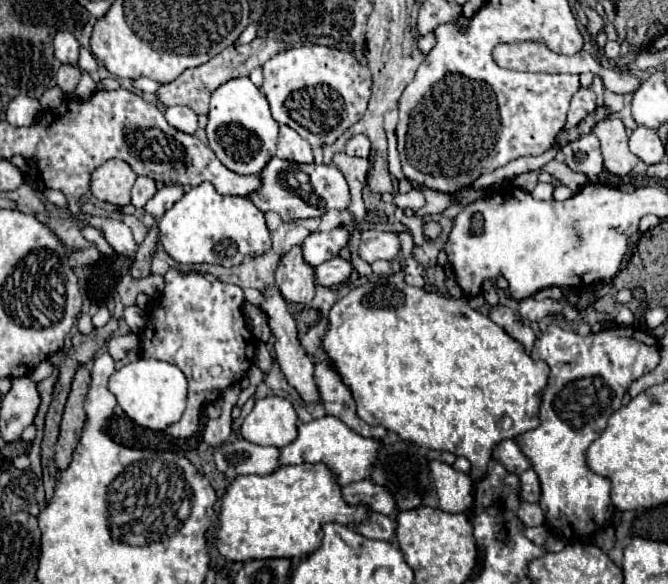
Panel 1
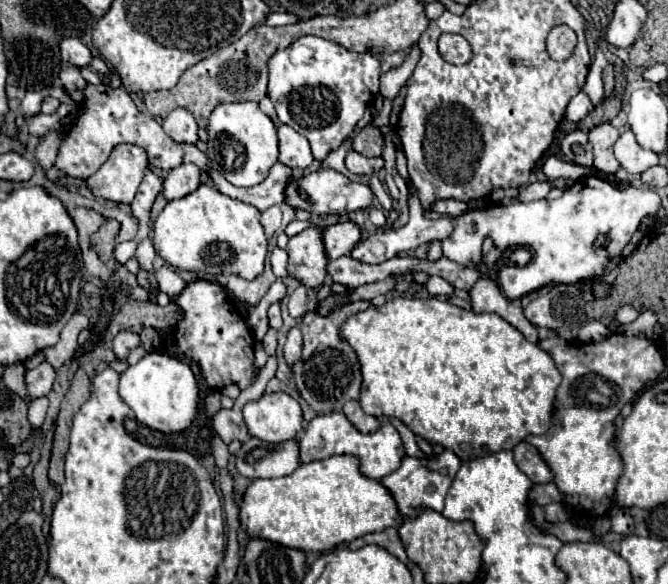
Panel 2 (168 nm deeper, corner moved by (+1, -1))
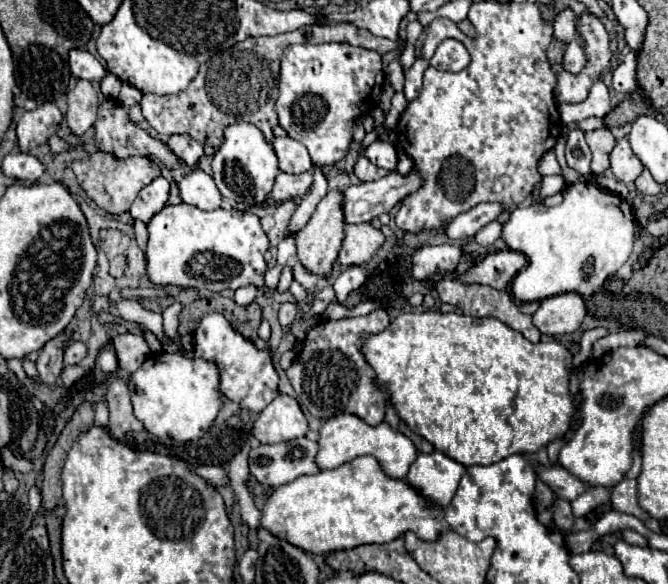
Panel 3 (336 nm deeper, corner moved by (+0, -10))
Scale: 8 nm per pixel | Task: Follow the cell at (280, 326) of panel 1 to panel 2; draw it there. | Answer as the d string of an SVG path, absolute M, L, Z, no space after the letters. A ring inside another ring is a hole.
M292 327L288 331L288 339L284 345L284 359L288 363L288 367L292 367L294 363L298 363L302 359L302 335L298 327Z

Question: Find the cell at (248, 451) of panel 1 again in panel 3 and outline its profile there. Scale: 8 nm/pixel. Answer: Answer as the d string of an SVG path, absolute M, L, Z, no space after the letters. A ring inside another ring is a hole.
M307 436L279 444L257 444L249 452L251 474L271 488L289 484L303 474L317 474L317 442Z

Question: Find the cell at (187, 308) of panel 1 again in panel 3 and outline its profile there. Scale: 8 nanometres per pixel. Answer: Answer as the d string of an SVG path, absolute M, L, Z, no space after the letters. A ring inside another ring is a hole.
M215 312L203 316L199 328L193 334L193 354L205 360L215 360L221 368L221 392L237 402L241 408L259 414L273 398L279 396L279 374L271 360L271 350L259 350L251 340L241 336L229 320Z

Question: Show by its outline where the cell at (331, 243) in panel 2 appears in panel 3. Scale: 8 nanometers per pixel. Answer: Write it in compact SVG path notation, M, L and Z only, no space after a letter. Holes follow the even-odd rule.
M369 222L363 224L347 224L345 226L345 240L339 250L339 262L349 266L359 266L373 258L373 254L383 246L385 236L379 228L371 226Z

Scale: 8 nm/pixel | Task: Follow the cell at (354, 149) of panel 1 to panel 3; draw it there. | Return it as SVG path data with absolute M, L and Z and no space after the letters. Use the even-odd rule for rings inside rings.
M375 140L375 142L369 144L369 148L365 150L365 156L367 156L373 164L377 164L377 166L381 166L381 168L385 168L385 170L395 170L395 168L397 168L397 150L395 150L395 146L389 144L389 142L379 142L379 140Z

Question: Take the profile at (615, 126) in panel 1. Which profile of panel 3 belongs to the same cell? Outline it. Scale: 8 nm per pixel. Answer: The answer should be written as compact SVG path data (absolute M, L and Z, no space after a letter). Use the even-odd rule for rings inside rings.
M599 128L599 130L591 130L585 132L587 144L593 152L593 160L591 160L591 172L593 174L603 174L609 168L609 154L615 146L615 138L609 132L609 128Z

